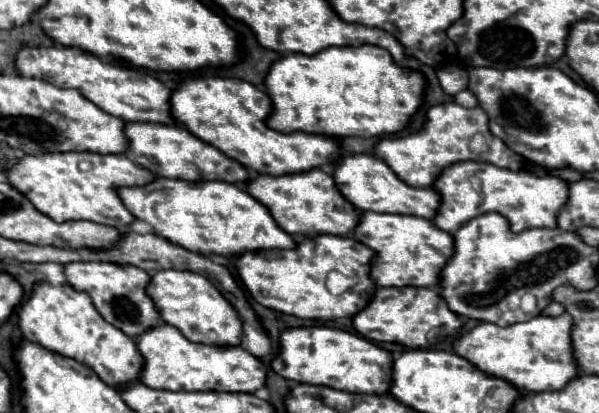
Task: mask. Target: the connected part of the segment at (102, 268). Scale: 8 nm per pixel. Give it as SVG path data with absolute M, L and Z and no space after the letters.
M68 263L66 265L66 281L76 291L84 291L92 297L98 313L124 331L130 337L142 335L144 331L158 327L162 323L160 313L154 301L148 297L146 287L150 283L150 275L140 271L140 267L120 267L120 263Z

